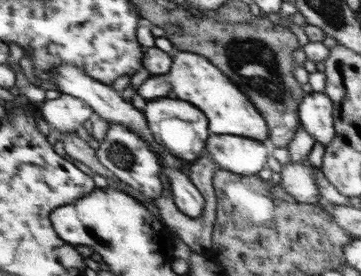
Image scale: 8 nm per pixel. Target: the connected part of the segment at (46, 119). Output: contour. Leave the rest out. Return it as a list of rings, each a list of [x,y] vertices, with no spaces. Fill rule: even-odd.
[[[65,93],[56,99],[47,99],[39,106],[44,124],[60,132],[81,132],[82,122],[87,122],[94,112],[88,102]]]

